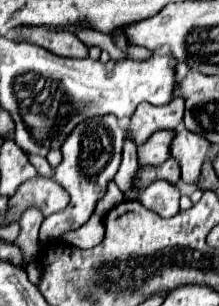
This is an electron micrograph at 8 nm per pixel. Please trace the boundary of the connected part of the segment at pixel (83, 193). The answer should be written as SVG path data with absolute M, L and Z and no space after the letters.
M102 115L102 117L88 117L76 129L66 137L64 145L60 147L64 159L62 163L54 169L54 181L68 191L70 195L70 205L44 219L40 227L40 239L44 243L58 239L62 233L74 231L80 225L84 225L92 211L96 201L104 195L106 183L114 177L120 157L122 157L122 141L124 141L124 131L118 125L118 119L114 115Z

